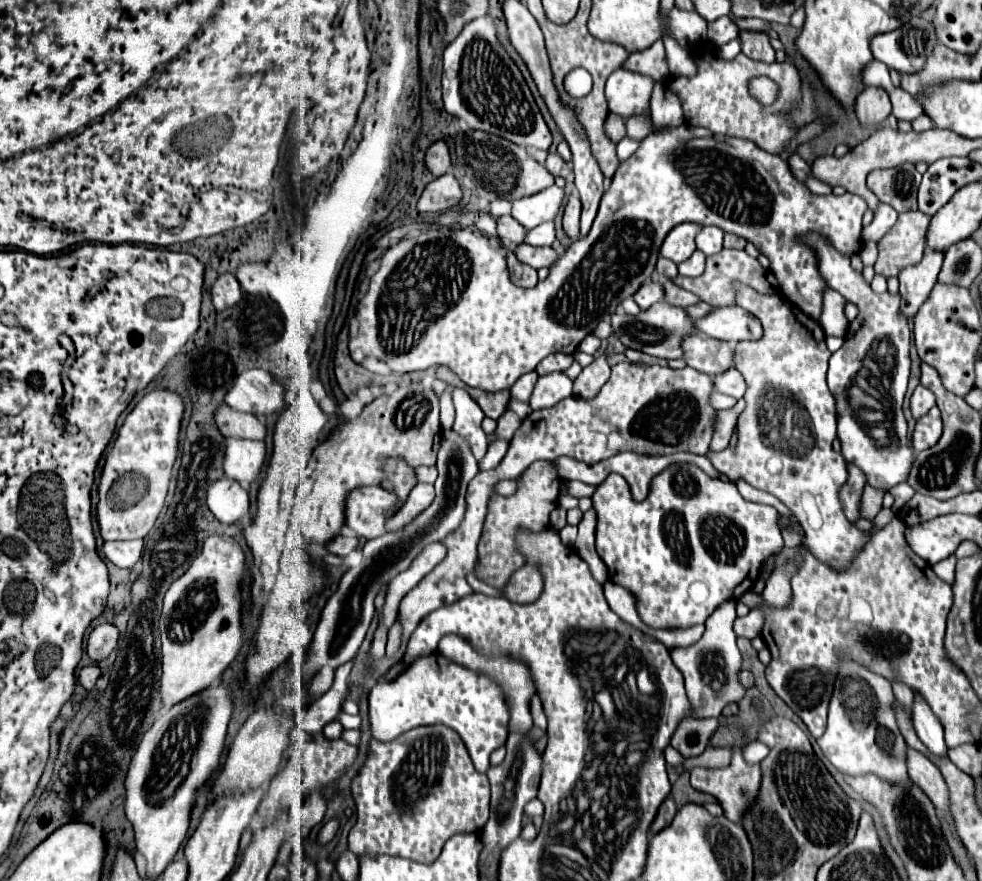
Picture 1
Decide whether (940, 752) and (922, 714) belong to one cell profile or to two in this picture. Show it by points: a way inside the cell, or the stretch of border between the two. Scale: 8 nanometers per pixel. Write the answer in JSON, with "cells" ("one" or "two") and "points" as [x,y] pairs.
{"cells":"one","points":[[931,733]]}

